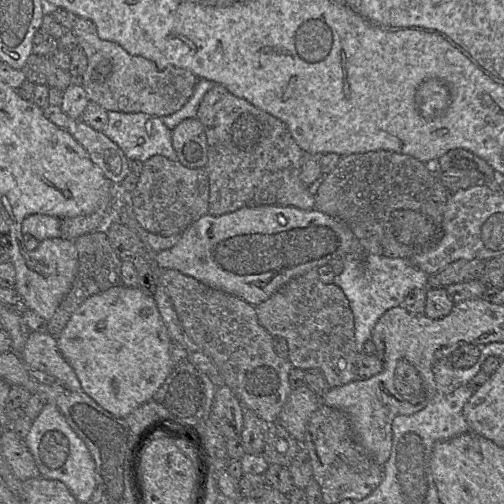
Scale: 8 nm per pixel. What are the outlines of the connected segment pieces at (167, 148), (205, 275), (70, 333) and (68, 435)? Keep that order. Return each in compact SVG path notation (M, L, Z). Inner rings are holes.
M107 111L108 123L102 133L113 141L128 160L145 162L154 155L162 155L176 161L177 153L172 146L172 130L166 127L161 118L146 113L124 113Z
M265 205L246 206L220 216L209 213L203 215L180 234L173 247L156 253L154 262L161 269L178 270L257 306L292 279L326 265L333 259L343 259L348 254L363 256L365 252L350 228L341 221L315 208L302 210L293 206Z
M118 285L88 297L72 314L57 338L57 346L73 368L81 389L99 406L118 418L125 418L151 400L174 368L170 357L172 340L163 323L154 296L140 287Z
M46 402L41 413L33 420L24 443L32 454L41 477L63 483L79 503L89 503L96 489L93 457L54 403Z

